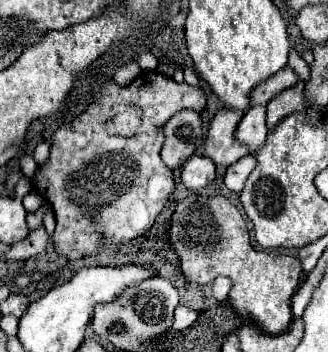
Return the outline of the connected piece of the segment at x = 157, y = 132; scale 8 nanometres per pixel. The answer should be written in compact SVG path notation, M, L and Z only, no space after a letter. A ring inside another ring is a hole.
M141 70L129 86L107 80L85 112L55 130L49 160L37 166L37 180L33 180L33 184L35 192L45 194L53 208L57 220L53 242L61 256L79 260L97 254L103 244L123 244L153 226L157 214L175 190L173 172L159 156L165 120L181 108L203 112L205 104L207 98L201 88L193 88L185 82L179 84L157 70ZM131 100L143 108L141 134L133 138L107 134L105 122L115 116L121 102L127 104Z

